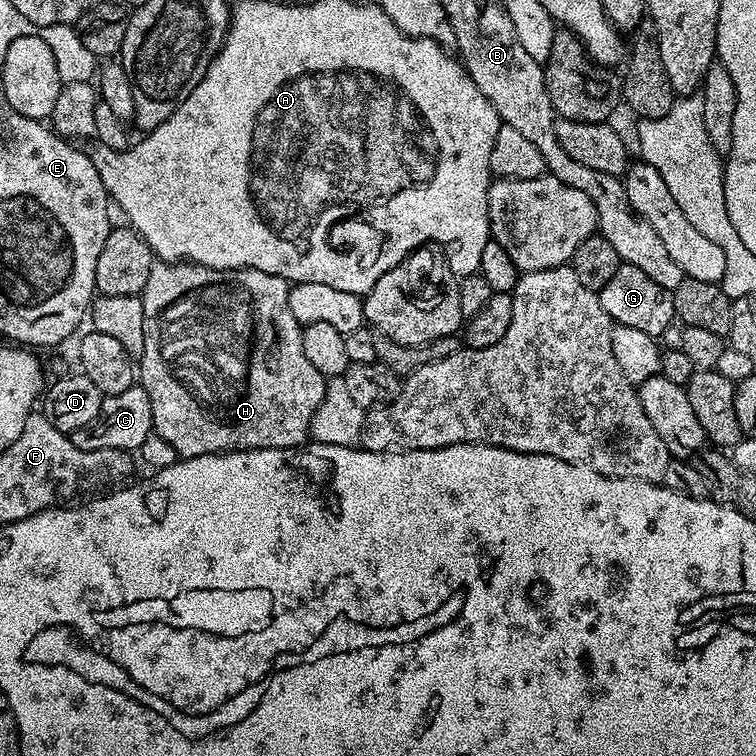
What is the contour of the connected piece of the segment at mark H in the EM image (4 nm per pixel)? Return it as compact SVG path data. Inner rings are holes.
M187 262L153 263L150 278L146 278L142 293L146 342L142 354L138 357L138 384L146 390L150 398L155 435L170 442L177 457L201 456L215 452L245 452L259 448L299 448L309 439L308 427L310 422L316 419L318 406L322 406L326 377L318 374L318 370L314 370L314 365L306 359L306 354L302 354L302 325L296 321L294 314L290 314L289 287L289 281L278 274L266 274L253 268L218 270Z

